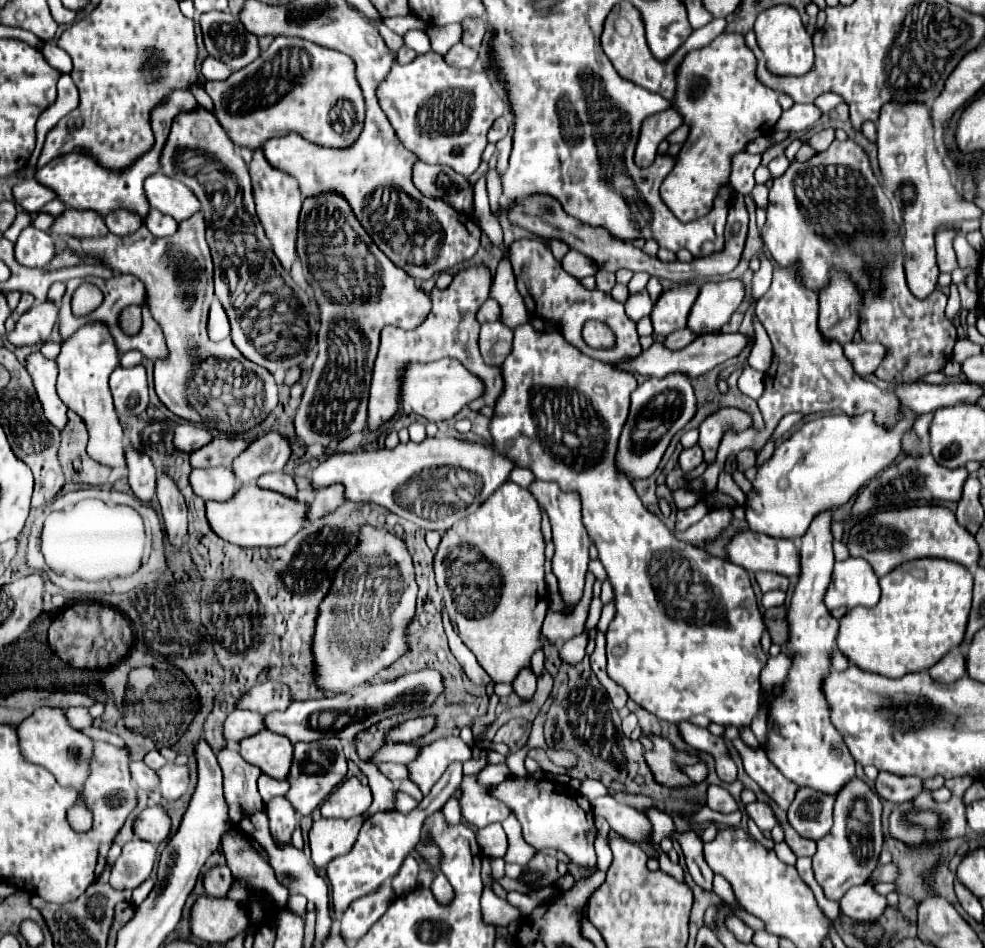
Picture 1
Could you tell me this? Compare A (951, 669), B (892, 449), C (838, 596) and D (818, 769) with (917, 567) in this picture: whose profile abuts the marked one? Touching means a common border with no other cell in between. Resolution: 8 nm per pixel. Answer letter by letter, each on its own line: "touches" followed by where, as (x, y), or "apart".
A: touches (940, 659)
B: apart
C: touches (871, 606)
D: touches (838, 627)

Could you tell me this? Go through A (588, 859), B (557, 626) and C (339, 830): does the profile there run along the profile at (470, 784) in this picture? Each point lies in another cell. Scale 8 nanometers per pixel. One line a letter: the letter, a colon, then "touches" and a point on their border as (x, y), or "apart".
A: touches (499, 799)
B: apart
C: apart

